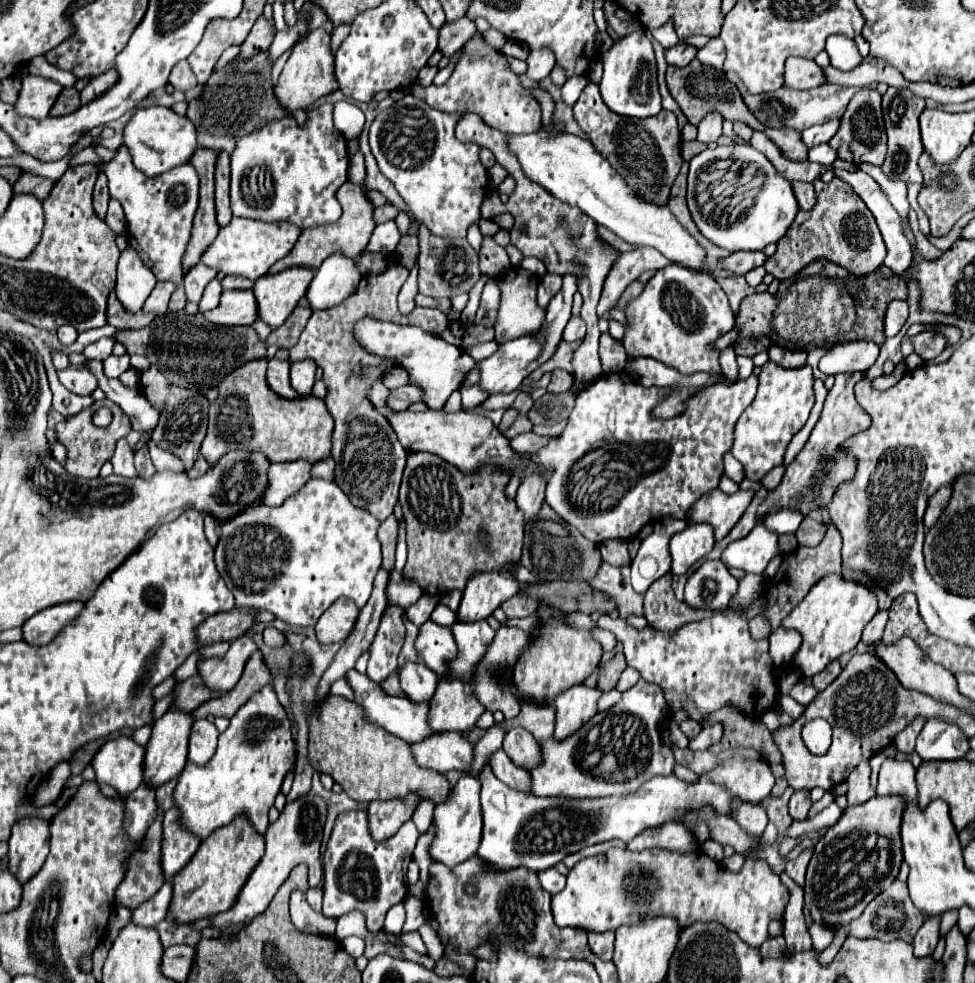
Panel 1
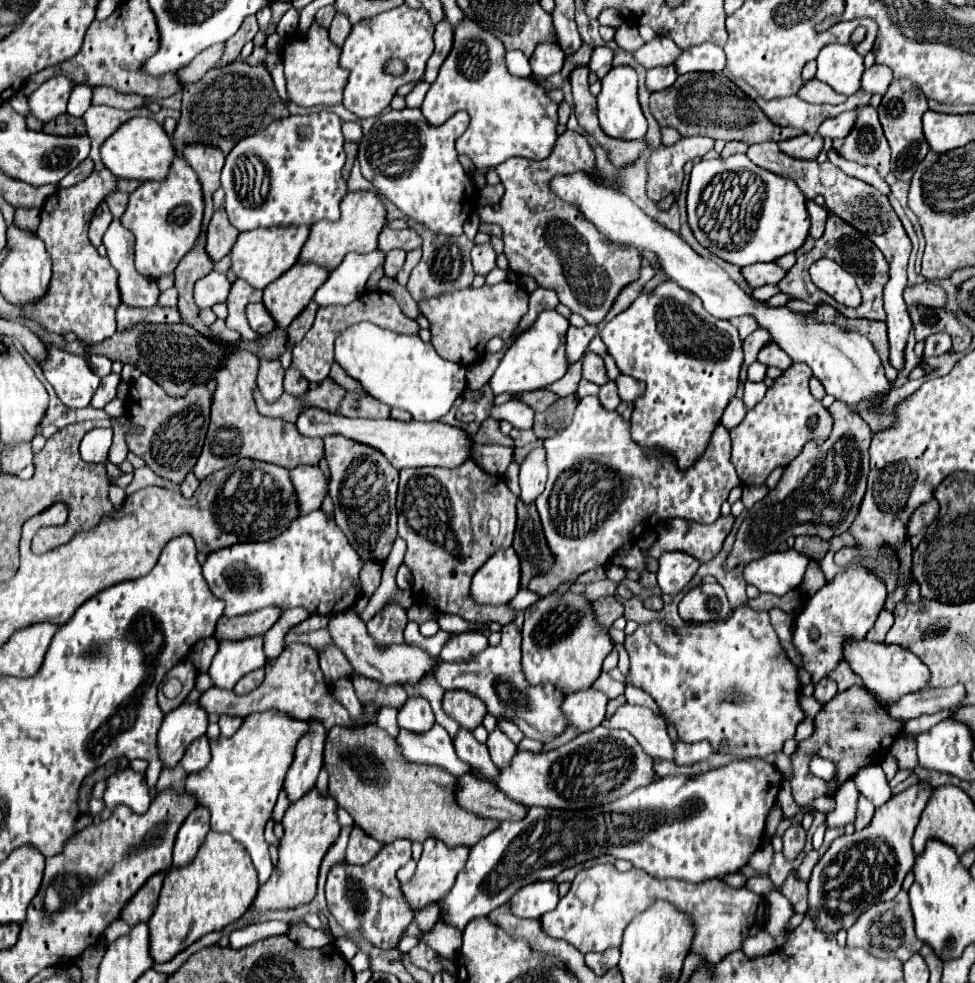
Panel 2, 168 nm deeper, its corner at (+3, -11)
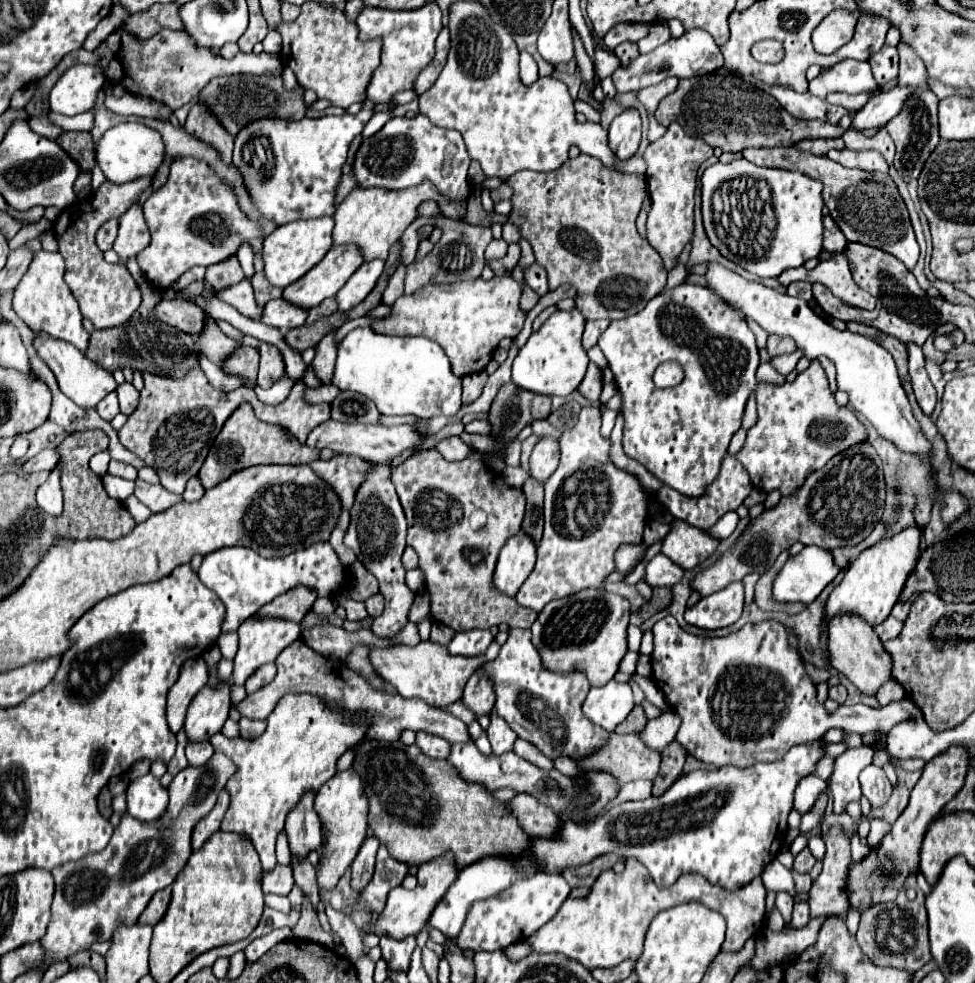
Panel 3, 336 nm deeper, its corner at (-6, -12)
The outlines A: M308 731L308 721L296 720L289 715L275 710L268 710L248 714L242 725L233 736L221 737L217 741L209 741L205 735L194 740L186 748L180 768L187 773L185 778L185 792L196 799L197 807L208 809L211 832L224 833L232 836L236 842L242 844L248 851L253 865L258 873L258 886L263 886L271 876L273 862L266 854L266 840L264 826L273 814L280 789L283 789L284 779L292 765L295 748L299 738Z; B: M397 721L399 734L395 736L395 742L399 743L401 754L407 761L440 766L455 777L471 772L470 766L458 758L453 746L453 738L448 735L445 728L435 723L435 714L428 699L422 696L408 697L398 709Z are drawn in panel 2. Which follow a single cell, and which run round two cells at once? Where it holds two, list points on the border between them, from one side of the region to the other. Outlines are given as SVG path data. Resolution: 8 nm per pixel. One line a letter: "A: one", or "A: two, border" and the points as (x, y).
A: two, border (210, 741), (208, 763), (199, 771), (187, 774)
B: two, border (435, 723), (425, 732), (410, 732), (405, 728), (399, 727)

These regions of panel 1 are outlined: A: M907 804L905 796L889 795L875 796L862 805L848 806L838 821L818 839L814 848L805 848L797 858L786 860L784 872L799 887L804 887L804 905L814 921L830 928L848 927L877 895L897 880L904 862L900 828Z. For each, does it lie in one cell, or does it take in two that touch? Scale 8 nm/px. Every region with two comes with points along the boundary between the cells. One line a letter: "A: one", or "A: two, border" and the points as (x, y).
A: two, border (812, 848), (803, 881), (804, 886)

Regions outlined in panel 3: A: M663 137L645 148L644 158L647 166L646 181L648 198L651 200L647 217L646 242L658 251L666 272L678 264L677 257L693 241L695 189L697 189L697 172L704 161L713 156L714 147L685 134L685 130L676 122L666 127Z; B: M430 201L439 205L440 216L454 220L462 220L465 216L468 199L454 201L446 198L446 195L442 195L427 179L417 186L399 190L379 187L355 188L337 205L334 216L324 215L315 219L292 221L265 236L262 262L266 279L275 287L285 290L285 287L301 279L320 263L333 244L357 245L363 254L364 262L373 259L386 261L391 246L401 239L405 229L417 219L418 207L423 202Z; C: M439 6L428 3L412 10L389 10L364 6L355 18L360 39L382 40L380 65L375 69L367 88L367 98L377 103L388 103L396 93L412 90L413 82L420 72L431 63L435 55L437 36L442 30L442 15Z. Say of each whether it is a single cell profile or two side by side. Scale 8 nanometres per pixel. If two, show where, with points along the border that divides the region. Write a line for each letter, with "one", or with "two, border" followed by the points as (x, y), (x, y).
A: one
B: two, border (334, 216), (334, 224), (331, 231), (333, 243)
C: one

